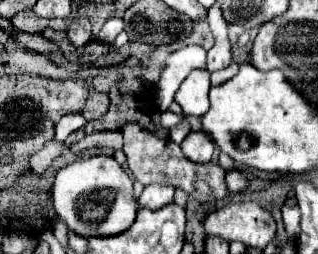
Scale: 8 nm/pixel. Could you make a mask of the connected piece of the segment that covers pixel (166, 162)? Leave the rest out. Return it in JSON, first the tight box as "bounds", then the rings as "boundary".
{"bounds":[124,124,230,202],"boundary":[[[126,124],[124,134],[124,154],[128,156],[128,168],[144,186],[148,184],[170,184],[184,190],[188,196],[198,202],[216,202],[228,198],[230,190],[226,188],[226,172],[218,164],[194,164],[182,156],[182,150],[172,140],[156,138],[150,130],[140,128],[138,124]]]}

